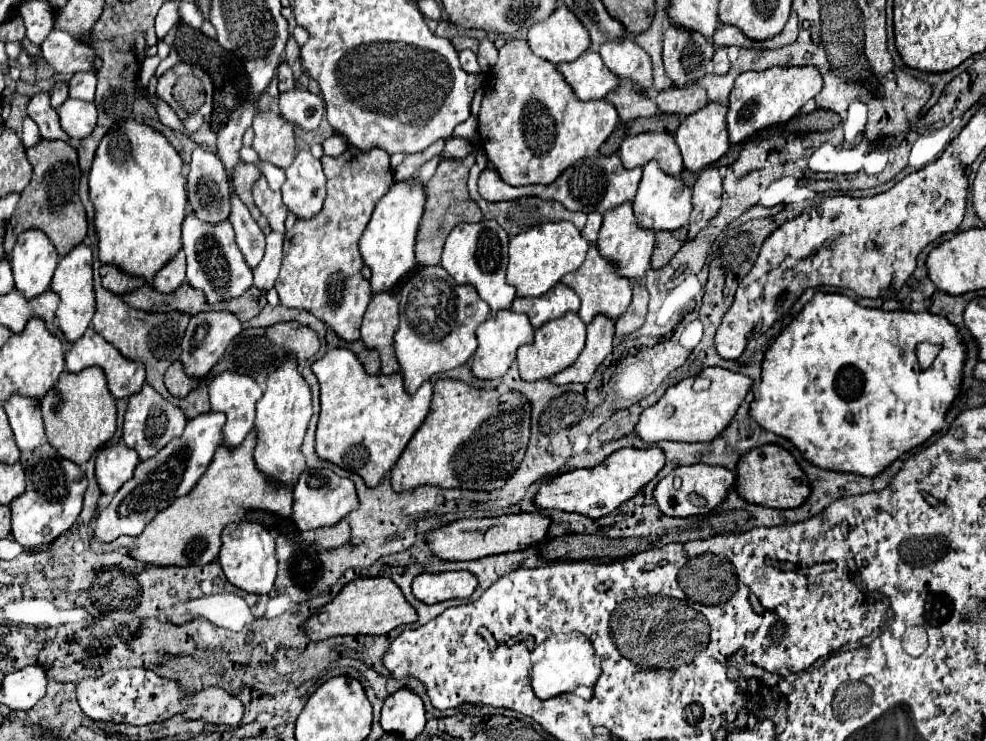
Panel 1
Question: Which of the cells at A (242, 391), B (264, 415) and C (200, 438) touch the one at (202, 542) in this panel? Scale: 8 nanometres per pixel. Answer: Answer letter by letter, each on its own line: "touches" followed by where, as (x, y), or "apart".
A: touches (237, 444)
B: touches (260, 469)
C: touches (173, 500)

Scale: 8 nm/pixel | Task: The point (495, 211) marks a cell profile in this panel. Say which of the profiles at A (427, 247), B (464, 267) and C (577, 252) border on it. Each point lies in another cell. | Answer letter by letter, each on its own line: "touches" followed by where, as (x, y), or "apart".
A: touches (476, 204)
B: touches (498, 224)
C: touches (547, 222)

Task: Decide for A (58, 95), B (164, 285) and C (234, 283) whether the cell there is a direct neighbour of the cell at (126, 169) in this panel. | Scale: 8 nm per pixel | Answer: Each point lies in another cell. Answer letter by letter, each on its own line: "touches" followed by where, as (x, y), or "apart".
A: apart
B: touches (163, 264)
C: touches (181, 227)

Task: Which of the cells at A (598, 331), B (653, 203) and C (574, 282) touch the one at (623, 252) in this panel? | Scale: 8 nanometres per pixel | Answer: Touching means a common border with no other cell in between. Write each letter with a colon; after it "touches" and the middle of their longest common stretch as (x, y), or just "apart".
A: apart
B: touches (637, 222)
C: touches (612, 262)

